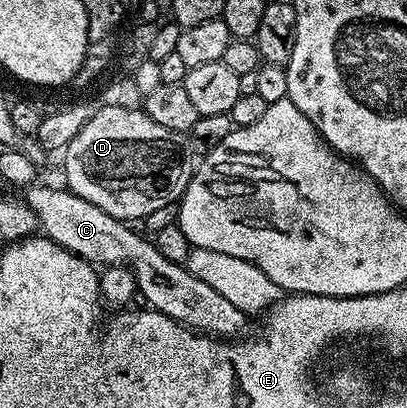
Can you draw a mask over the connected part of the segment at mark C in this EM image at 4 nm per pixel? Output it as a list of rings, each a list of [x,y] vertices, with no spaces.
[[[36,183],[26,190],[25,203],[37,215],[39,229],[42,236],[49,238],[53,243],[57,243],[63,249],[67,249],[73,255],[81,259],[90,261],[96,267],[127,267],[135,276],[135,288],[138,296],[144,297],[146,304],[152,309],[156,309],[161,315],[169,315],[177,323],[181,323],[187,329],[196,330],[206,336],[216,339],[239,339],[244,336],[247,329],[248,314],[243,313],[221,291],[213,291],[207,281],[197,279],[187,270],[186,265],[169,263],[161,251],[157,251],[154,240],[142,237],[139,233],[134,233],[132,226],[125,221],[118,221],[113,215],[105,215],[101,207],[93,207],[93,203],[85,203],[77,195],[73,195],[71,190],[66,187],[54,189],[51,185]]]

